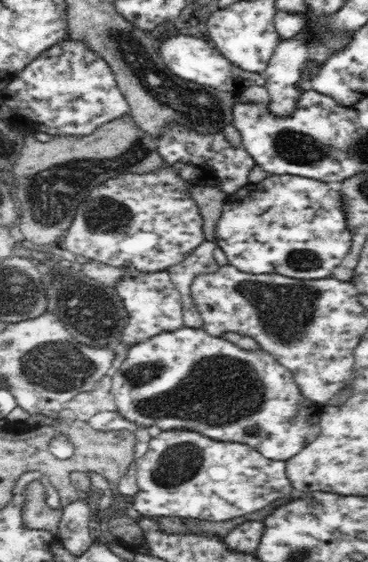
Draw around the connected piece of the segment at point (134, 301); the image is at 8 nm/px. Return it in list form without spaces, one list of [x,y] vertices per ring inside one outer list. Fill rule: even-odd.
[[[139,273],[134,276],[119,278],[113,288],[117,291],[125,311],[127,311],[127,324],[119,334],[119,343],[134,345],[145,342],[162,332],[183,328],[183,307],[179,291],[175,288],[169,273]]]

